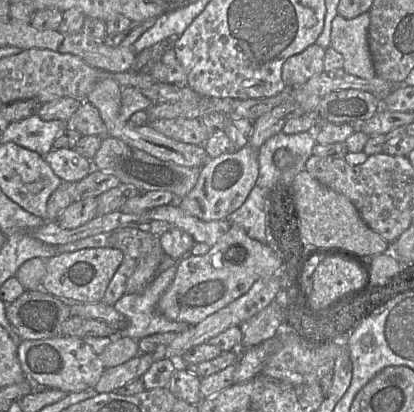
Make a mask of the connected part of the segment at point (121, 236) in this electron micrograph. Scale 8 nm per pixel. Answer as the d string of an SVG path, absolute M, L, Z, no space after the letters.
M133 227L116 228L87 238L57 245L55 255L84 248L116 248L123 252L123 260L110 281L102 302L114 304L125 294L127 280L133 274L139 258L161 244L160 236Z

